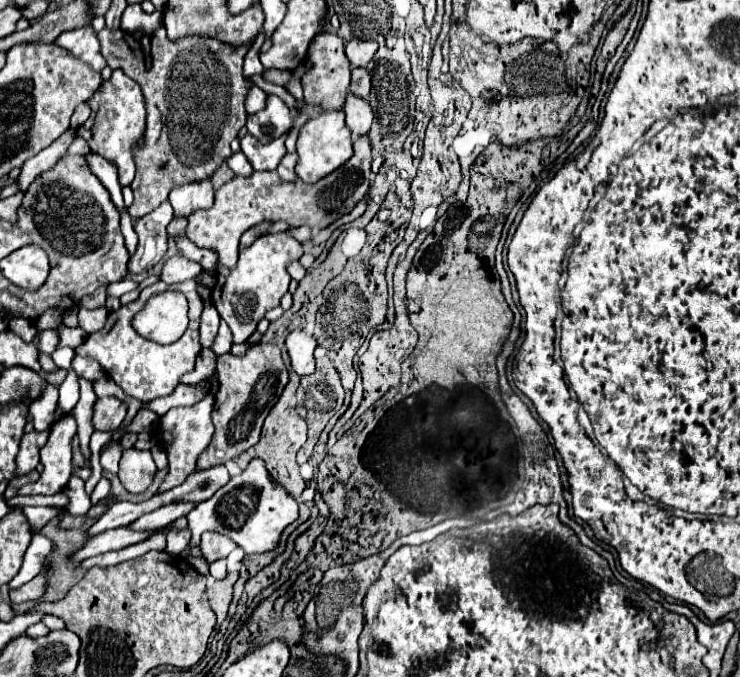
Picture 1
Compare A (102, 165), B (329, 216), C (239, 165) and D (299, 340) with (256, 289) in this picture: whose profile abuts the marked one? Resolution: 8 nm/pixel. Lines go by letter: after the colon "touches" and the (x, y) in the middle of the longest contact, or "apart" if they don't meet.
A: apart
B: touches (236, 263)
C: apart
D: apart

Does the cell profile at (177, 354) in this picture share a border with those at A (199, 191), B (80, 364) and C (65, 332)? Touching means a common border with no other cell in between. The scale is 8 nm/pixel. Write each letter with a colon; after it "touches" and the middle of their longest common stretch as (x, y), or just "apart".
A: apart
B: touches (94, 360)
C: touches (81, 342)

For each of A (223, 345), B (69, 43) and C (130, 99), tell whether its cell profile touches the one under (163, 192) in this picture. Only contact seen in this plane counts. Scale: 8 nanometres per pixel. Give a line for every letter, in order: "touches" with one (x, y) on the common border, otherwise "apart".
A: apart
B: touches (100, 50)
C: touches (134, 80)

